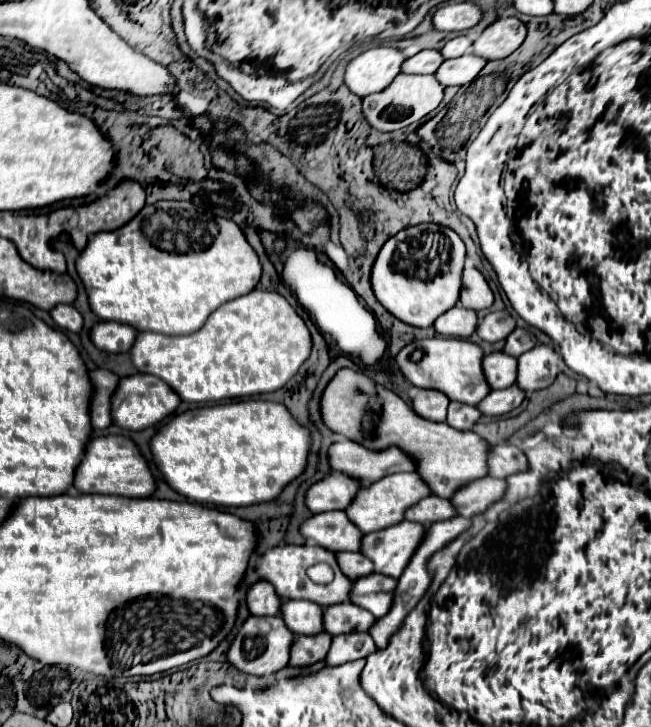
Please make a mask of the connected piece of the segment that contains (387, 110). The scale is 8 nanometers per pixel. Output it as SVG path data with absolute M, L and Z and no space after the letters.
M400 73L394 83L382 93L364 97L364 117L378 131L396 131L412 123L420 123L428 113L432 113L444 99L444 87L434 75L406 75Z

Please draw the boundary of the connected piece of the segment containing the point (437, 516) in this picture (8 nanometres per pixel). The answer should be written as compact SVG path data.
M426 497L424 501L414 505L414 511L406 513L410 521L418 521L418 523L436 523L436 521L444 521L450 517L456 517L458 511L456 507L448 501L448 499L440 499L440 497Z

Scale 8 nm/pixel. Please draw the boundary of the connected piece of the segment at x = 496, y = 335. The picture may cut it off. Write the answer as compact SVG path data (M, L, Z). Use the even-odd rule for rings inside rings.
M494 311L486 315L478 325L478 335L484 341L504 341L518 327L516 319L508 311Z

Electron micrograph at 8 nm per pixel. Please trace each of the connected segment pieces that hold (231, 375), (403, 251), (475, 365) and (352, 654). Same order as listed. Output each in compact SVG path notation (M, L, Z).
M254 289L244 297L220 305L208 317L206 325L196 333L190 335L138 333L136 343L132 347L132 361L138 367L138 371L158 375L160 379L164 379L182 397L182 401L208 403L282 389L298 373L302 363L310 357L310 351L312 351L312 337L304 319L296 313L296 309L280 293Z
M436 223L406 227L390 237L372 267L372 289L384 307L400 321L414 327L432 327L444 311L456 307L462 289L466 247L460 235Z
M434 337L434 339L420 339L406 345L398 355L396 363L402 369L404 377L416 385L426 389L436 389L446 393L452 401L476 405L480 403L492 389L484 379L484 371L480 367L480 359L484 357L482 347L466 339L454 337Z
M348 633L332 639L330 653L326 657L326 665L336 667L338 663L350 663L356 659L366 659L376 651L376 645L368 633Z

